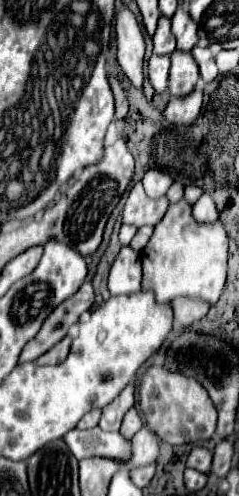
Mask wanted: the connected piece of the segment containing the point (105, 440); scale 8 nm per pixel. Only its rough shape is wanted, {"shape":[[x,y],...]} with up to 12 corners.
{"shape":[[73,428],[63,440],[77,460],[131,460],[131,440],[119,432]]}

